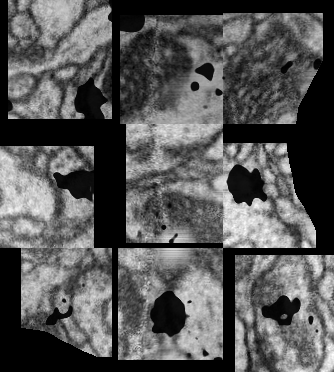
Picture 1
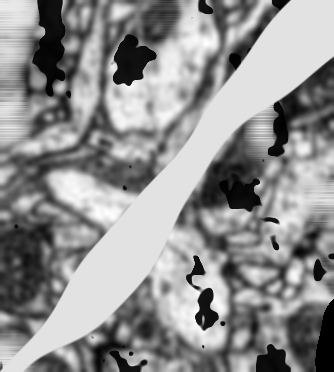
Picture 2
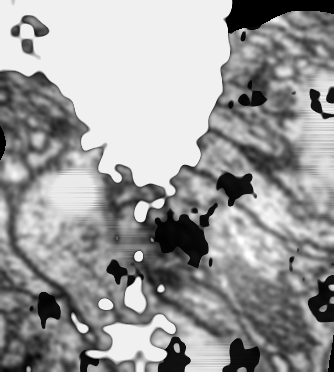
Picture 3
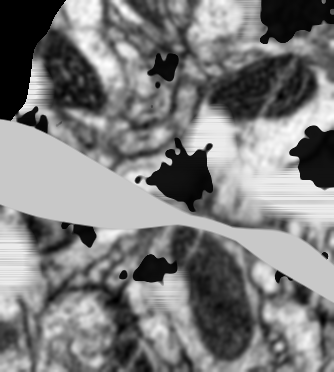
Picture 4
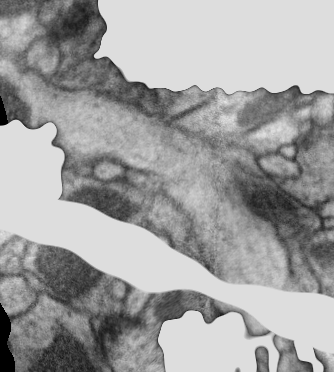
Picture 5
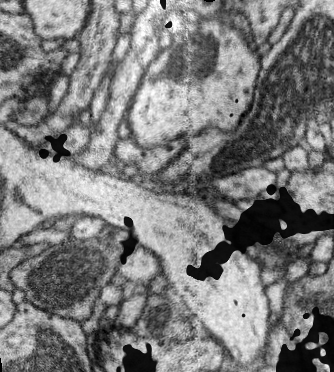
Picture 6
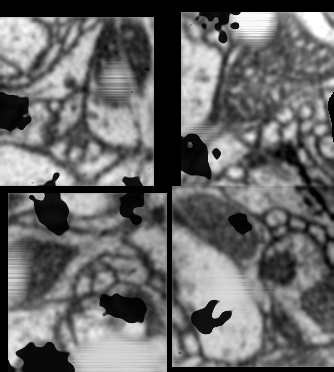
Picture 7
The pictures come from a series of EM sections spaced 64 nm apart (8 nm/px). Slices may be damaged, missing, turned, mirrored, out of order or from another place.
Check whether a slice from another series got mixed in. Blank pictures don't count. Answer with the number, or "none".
3

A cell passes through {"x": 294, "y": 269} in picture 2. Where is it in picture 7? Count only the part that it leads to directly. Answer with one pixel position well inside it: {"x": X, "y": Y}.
{"x": 275, "y": 219}

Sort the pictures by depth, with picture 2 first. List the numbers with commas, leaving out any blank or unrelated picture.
2, 6, 5, 7, 1, 4

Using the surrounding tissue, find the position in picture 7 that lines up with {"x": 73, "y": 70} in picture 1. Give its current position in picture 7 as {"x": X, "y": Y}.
{"x": 61, "y": 99}

